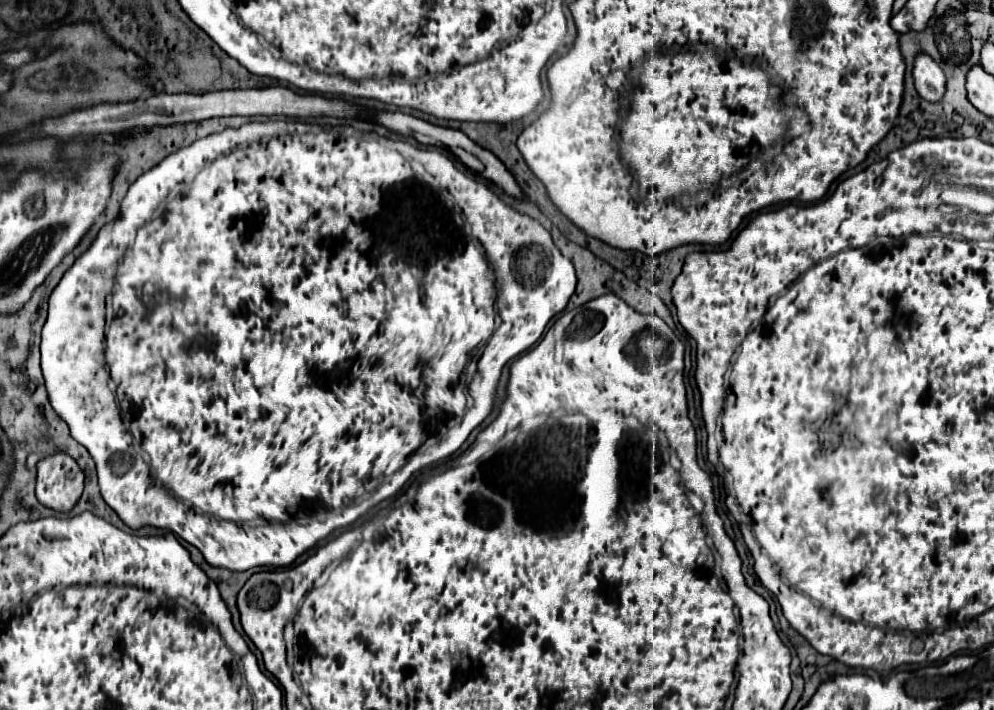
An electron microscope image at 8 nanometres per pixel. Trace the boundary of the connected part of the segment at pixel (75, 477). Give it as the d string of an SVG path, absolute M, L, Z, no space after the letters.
M67 454L43 458L37 466L37 500L57 512L71 512L85 486L85 474Z

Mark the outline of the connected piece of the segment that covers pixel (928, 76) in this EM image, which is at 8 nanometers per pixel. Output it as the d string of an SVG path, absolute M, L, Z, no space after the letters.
M927 54L917 56L915 68L913 68L913 80L915 80L915 88L923 100L941 102L941 98L945 94L947 78L945 78L943 70Z

